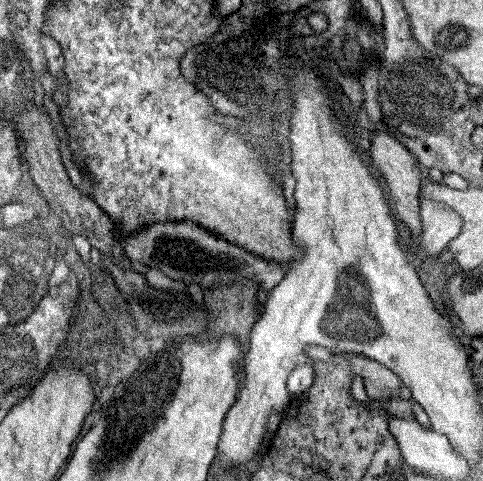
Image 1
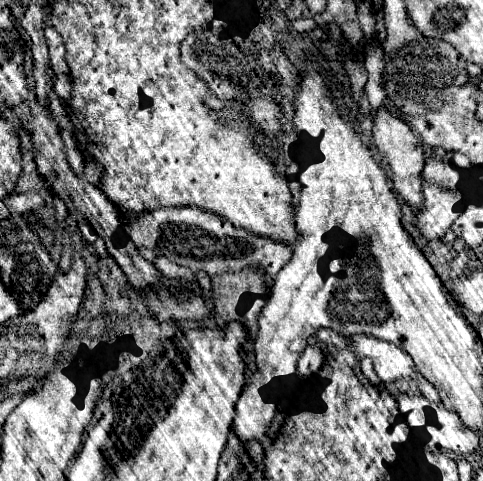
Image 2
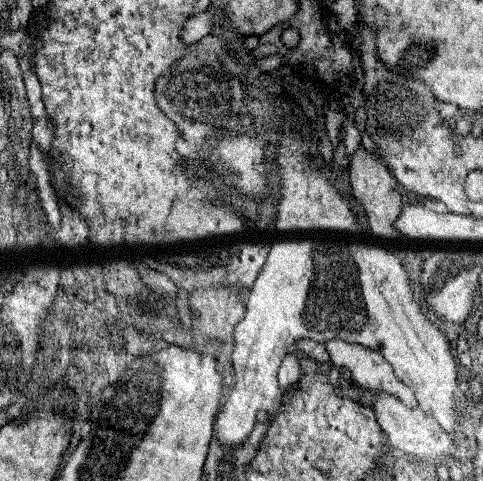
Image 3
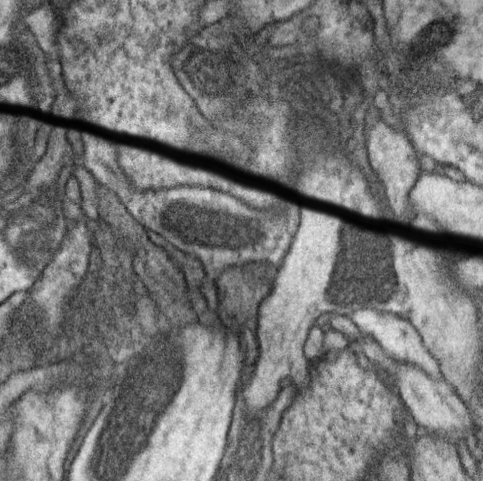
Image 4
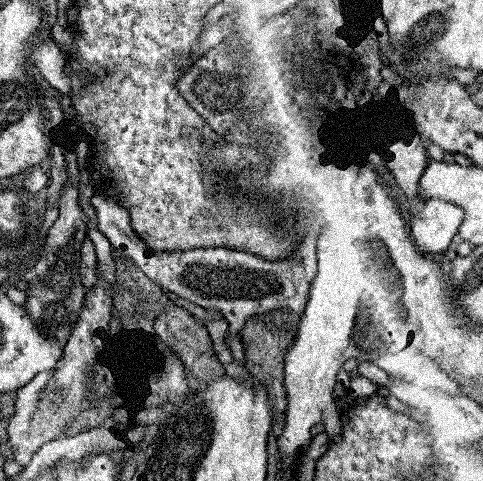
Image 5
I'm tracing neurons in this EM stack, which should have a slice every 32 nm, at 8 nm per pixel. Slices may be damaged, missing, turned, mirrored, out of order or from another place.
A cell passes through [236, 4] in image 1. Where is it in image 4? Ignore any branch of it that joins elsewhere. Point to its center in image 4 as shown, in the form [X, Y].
[215, 9]

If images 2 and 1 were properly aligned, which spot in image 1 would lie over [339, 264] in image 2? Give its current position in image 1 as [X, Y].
[332, 282]

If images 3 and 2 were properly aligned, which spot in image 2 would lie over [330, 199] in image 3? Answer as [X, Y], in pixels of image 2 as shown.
[352, 153]

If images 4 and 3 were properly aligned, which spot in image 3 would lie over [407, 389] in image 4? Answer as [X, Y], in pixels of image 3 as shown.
[382, 414]

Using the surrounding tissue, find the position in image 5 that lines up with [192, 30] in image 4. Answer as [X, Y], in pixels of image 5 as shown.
[197, 54]

